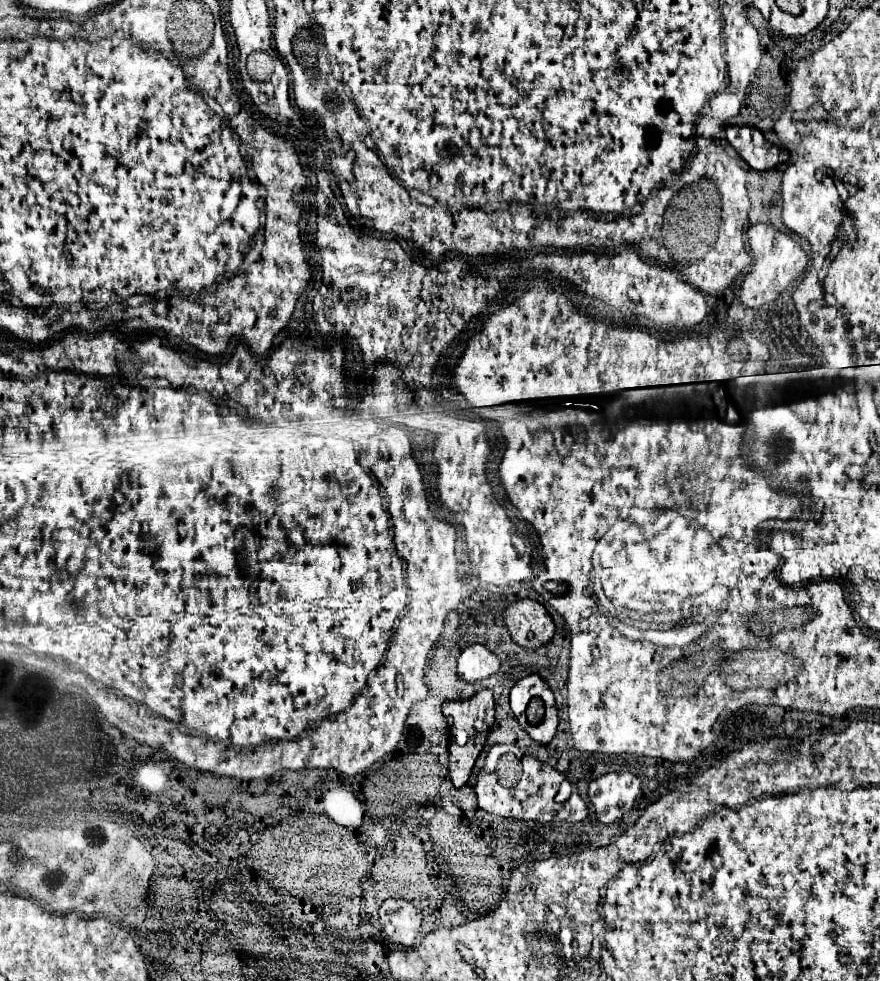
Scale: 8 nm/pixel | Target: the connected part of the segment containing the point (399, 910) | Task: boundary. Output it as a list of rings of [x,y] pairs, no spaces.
[[[386,899],[380,907],[380,925],[394,943],[412,947],[422,925],[422,911],[406,899]]]

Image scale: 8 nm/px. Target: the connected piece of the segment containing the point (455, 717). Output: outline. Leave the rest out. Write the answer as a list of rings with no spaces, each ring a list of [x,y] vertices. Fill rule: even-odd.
[[[482,689],[472,699],[444,703],[442,713],[444,713],[444,717],[448,717],[452,721],[452,727],[450,727],[452,741],[450,741],[450,745],[460,747],[454,741],[454,731],[456,729],[464,729],[464,731],[468,731],[468,743],[462,745],[462,747],[470,751],[474,747],[474,743],[482,743],[482,739],[478,739],[478,733],[474,731],[474,721],[482,719],[490,727],[494,725],[494,699],[492,699],[492,691]]]

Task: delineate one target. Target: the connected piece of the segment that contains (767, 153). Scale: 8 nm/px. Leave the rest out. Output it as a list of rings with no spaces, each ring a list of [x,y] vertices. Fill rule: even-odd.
[[[728,127],[728,141],[756,171],[766,171],[780,161],[778,147],[768,143],[756,127]]]

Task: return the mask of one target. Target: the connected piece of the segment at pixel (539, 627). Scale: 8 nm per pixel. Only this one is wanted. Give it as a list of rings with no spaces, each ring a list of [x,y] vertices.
[[[520,599],[506,607],[502,613],[504,625],[520,647],[538,649],[546,645],[554,635],[554,623],[548,611],[532,599]]]

